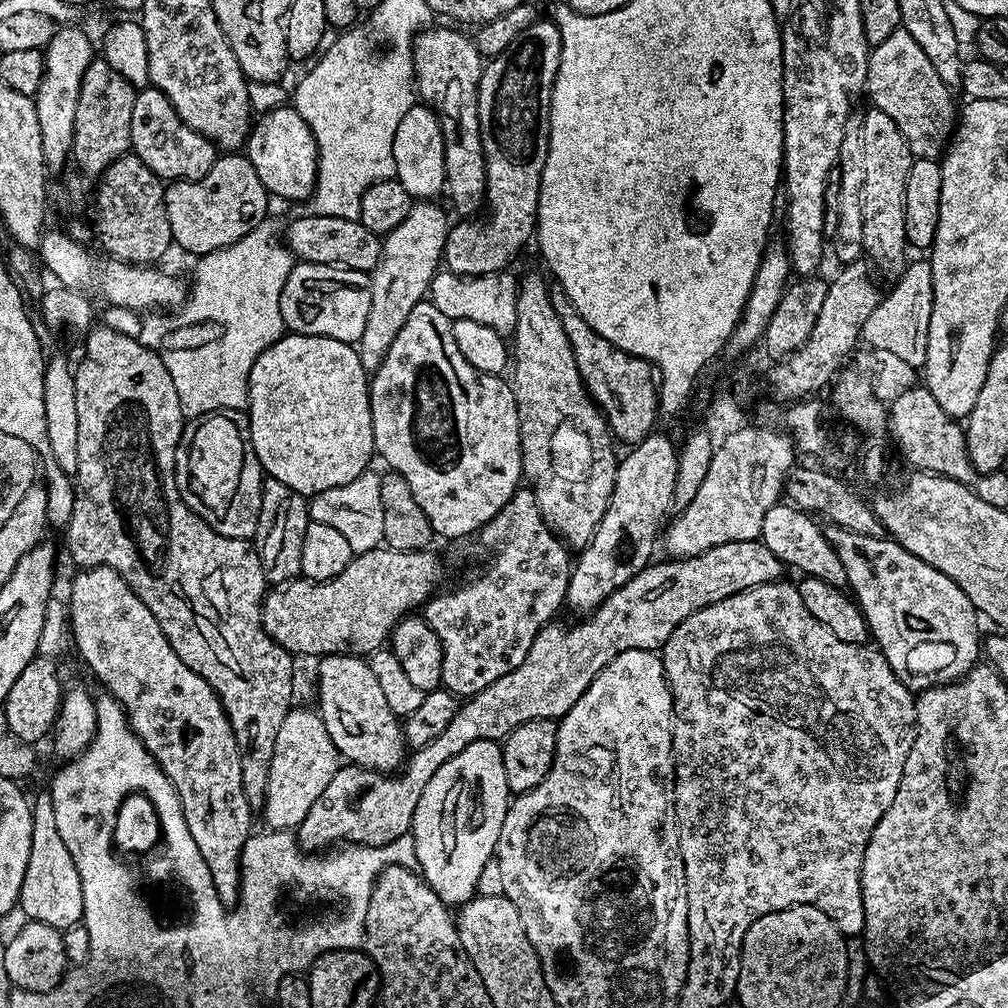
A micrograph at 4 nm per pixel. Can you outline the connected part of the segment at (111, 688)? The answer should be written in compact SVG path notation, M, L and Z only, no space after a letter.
M98 566L97 568L85 568L75 574L77 576L72 580L72 589L68 592L68 604L66 603L66 616L70 621L71 639L72 636L76 639L76 648L80 651L81 658L88 663L89 670L100 679L100 684L104 687L101 689L113 700L120 703L121 708L128 716L128 725L131 726L132 733L140 739L142 746L146 746L146 750L158 762L158 766L166 774L166 778L170 778L170 782L180 799L180 809L186 818L190 838L194 838L194 846L198 846L199 859L202 861L203 867L210 870L210 878L214 882L217 900L224 906L235 905L240 898L240 855L249 836L253 835L254 832L254 827L252 828L254 810L250 806L250 802L246 802L238 742L234 738L234 730L230 726L228 715L224 713L222 702L216 697L216 692L211 686L198 674L194 674L194 670L190 670L190 666L186 666L186 662L182 662L182 658L178 658L178 654L174 654L174 646L170 646L166 634L162 634L162 626L158 626L158 618L154 618L154 614L150 614L146 602L142 602L142 598L138 598L138 594L134 594L134 590L130 590L130 586L115 570L107 568L107 566Z

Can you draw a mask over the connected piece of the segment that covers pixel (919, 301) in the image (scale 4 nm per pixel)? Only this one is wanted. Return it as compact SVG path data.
M927 259L916 260L907 265L901 276L895 277L889 292L883 293L874 314L866 318L862 337L870 349L893 353L917 370L923 369L926 362L926 338L930 330L930 310L932 309L932 265Z

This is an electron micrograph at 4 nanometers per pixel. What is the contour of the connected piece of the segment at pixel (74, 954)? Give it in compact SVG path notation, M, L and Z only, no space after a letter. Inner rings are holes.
M28 920L13 934L12 941L5 946L2 962L6 966L8 983L13 989L26 992L49 992L59 986L69 971L68 960L72 966L79 966L87 962L89 954L90 934L83 923L61 932L54 926Z

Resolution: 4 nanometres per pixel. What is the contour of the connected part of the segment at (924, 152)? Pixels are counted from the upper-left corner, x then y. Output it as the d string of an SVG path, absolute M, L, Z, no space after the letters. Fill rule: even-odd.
M903 27L869 51L866 96L872 99L871 107L882 110L902 130L902 138L906 138L906 146L910 146L915 159L941 159L958 120L958 104L952 101L953 89L938 78L934 62L926 58Z

